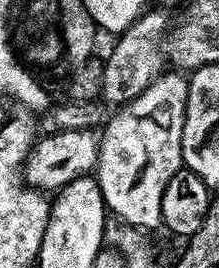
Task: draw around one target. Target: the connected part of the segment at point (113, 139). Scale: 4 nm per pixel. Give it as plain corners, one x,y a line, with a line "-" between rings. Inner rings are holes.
164,72
146,93
116,112
102,130
97,166
99,190
103,204
114,216
116,213
128,221
128,226
148,231
163,220
161,203
167,181
159,181
159,173
170,175
184,168
181,134
187,114
187,82
182,72

